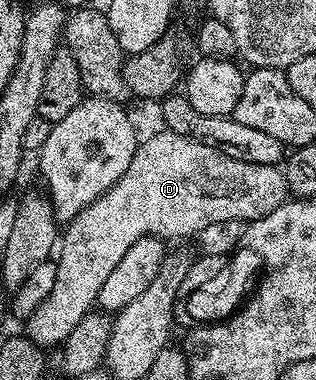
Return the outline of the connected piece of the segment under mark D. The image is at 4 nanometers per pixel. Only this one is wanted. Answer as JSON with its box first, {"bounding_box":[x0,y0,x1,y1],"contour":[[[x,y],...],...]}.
{"bounding_box":[26,128,288,348],"contour":[[[166,128],[160,134],[147,138],[135,147],[133,160],[129,160],[129,168],[106,190],[89,208],[85,208],[76,218],[66,223],[61,234],[61,245],[57,250],[57,280],[53,284],[53,292],[45,296],[45,304],[37,308],[37,312],[26,319],[26,337],[37,345],[50,348],[58,347],[81,324],[86,314],[92,313],[99,301],[101,284],[109,280],[113,268],[121,264],[121,256],[137,244],[142,238],[187,238],[198,236],[209,224],[218,224],[221,220],[237,220],[250,224],[256,218],[269,216],[273,208],[288,201],[287,178],[278,165],[251,164],[244,160],[235,160],[209,144],[201,143],[195,138],[173,133]]]}

